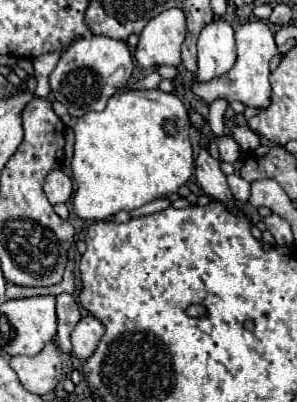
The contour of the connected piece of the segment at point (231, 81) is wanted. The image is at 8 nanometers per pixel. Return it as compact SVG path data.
M251 18L247 20L245 24L241 24L237 30L235 30L235 42L237 42L237 62L235 66L211 80L211 82L205 82L205 84L199 84L199 82L191 82L191 90L201 98L205 100L207 104L211 104L215 98L225 98L227 102L231 100L239 100L239 102L245 102L247 106L253 106L253 108L269 108L271 104L271 84L269 84L269 62L271 58L279 52L277 50L277 44L273 40L273 32L269 30L269 24L263 22L263 20L257 20L257 18Z

